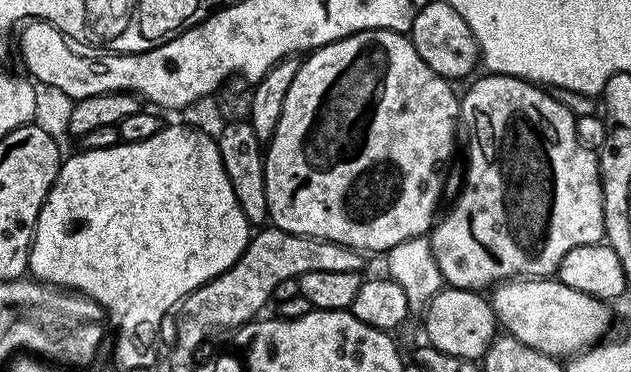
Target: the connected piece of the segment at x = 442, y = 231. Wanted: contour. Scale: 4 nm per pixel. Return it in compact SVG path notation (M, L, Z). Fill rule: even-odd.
M484 74L481 80L473 79L468 93L463 93L460 100L460 115L468 119L468 181L464 184L464 193L456 200L452 213L444 221L437 223L431 229L430 239L436 261L444 275L445 285L453 288L471 288L473 290L488 290L493 286L513 278L548 278L559 269L562 258L574 250L574 246L599 244L605 239L604 230L604 191L600 185L600 161L597 153L581 144L576 136L576 116L560 100L551 96L551 91L537 86L516 76L499 74Z

